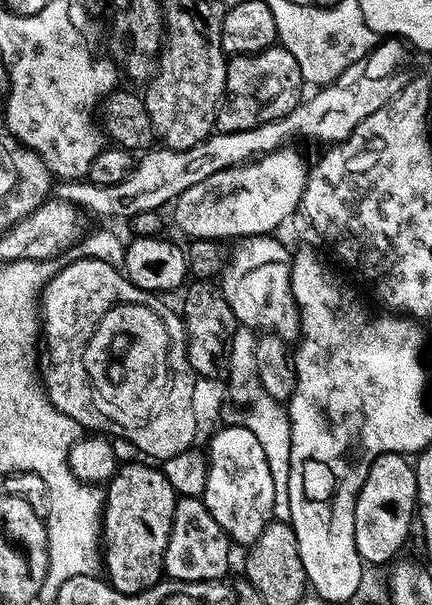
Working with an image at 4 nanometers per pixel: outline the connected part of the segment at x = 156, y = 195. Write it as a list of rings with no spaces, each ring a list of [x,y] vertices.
[[[367,56],[363,60],[354,63],[337,77],[330,85],[326,85],[317,91],[314,96],[302,99],[297,107],[289,111],[288,116],[281,120],[273,120],[269,124],[263,126],[255,126],[251,130],[239,130],[238,132],[219,132],[214,131],[203,142],[199,142],[195,146],[191,146],[187,150],[175,150],[174,148],[166,148],[164,146],[153,146],[144,153],[134,163],[133,169],[127,174],[127,178],[123,178],[123,182],[115,182],[111,186],[99,186],[88,182],[61,182],[56,185],[55,196],[58,200],[70,200],[71,203],[77,205],[82,213],[93,216],[125,216],[131,218],[140,212],[155,212],[164,209],[170,202],[177,199],[183,194],[183,190],[187,190],[191,186],[195,186],[195,182],[203,182],[203,178],[209,178],[211,174],[215,174],[219,170],[234,168],[237,164],[248,164],[257,159],[258,156],[265,156],[268,152],[274,152],[275,149],[288,145],[292,136],[306,136],[309,140],[323,142],[322,145],[330,145],[341,143],[346,140],[351,133],[354,132],[355,126],[359,122],[363,122],[364,118],[370,117],[381,106],[385,106],[391,98],[401,93],[412,80],[412,73],[403,72],[404,69],[398,68],[393,72],[387,72],[379,78],[371,78],[367,74],[367,66],[371,59]]]

